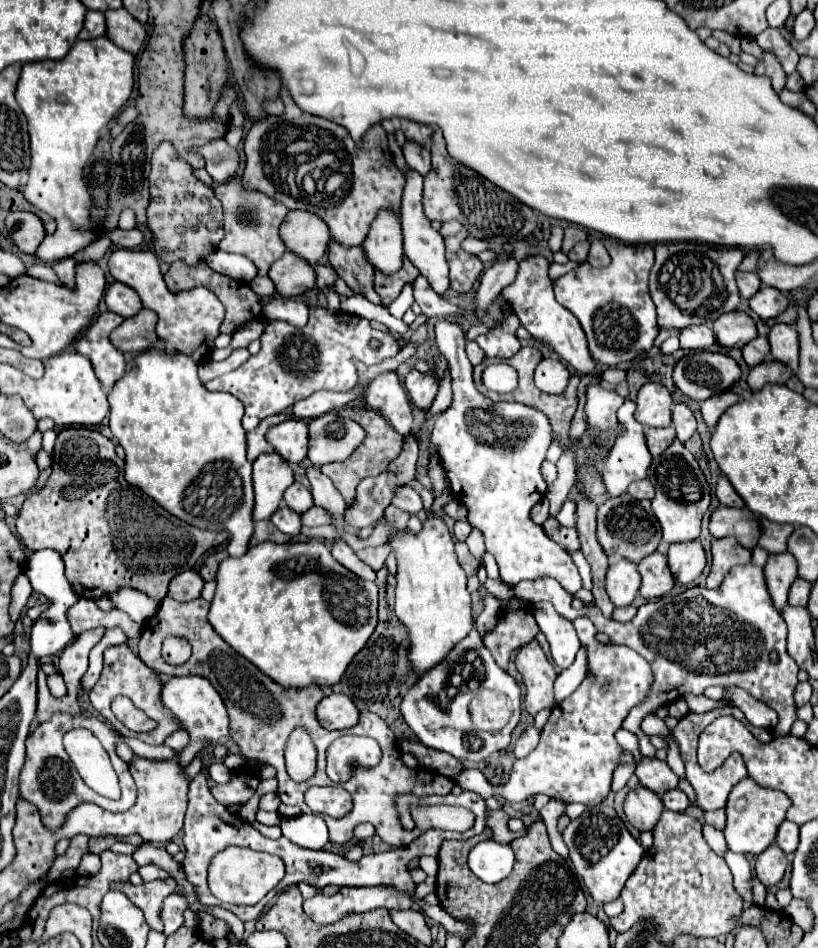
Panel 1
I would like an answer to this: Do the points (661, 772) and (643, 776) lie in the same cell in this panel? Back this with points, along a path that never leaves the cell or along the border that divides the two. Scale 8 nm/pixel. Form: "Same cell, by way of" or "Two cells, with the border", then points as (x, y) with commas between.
Same cell, by way of (653, 780)

